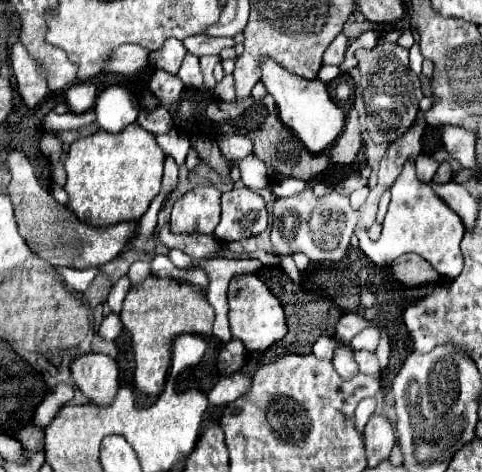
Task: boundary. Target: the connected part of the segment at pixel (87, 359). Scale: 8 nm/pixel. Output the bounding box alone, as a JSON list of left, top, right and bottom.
[72,352,118,404]

